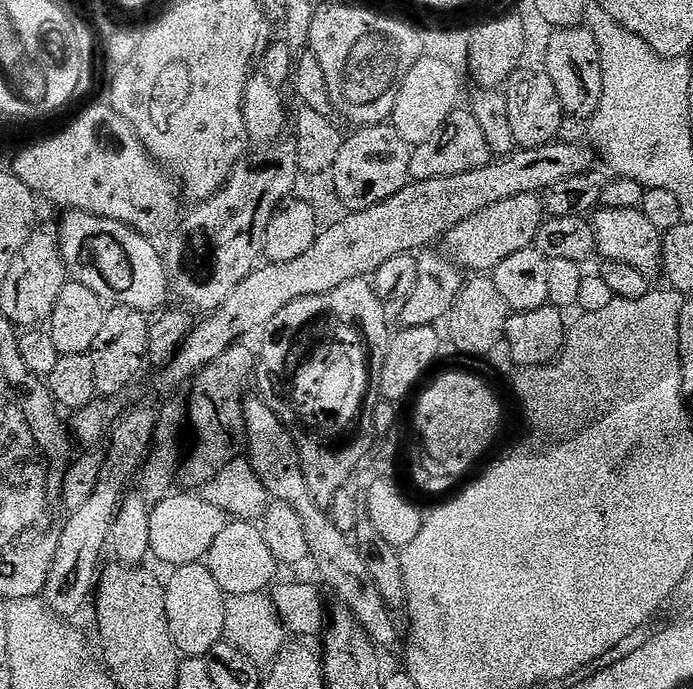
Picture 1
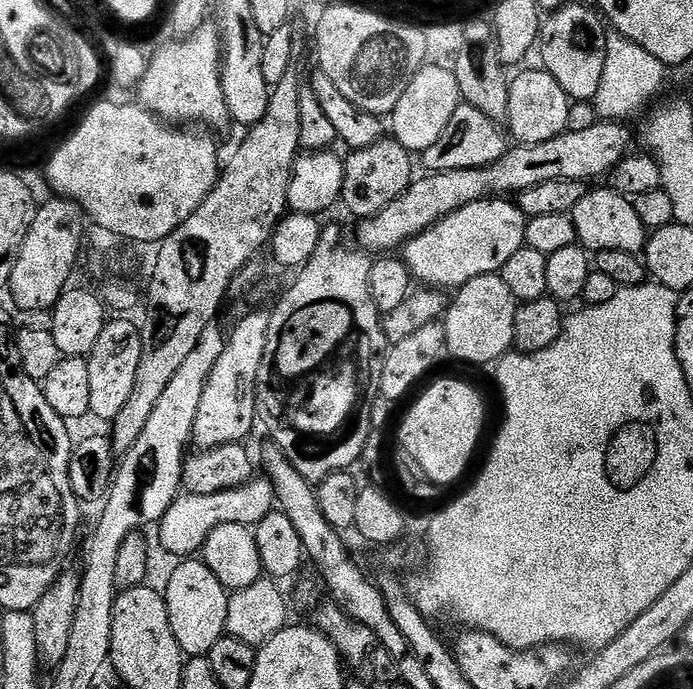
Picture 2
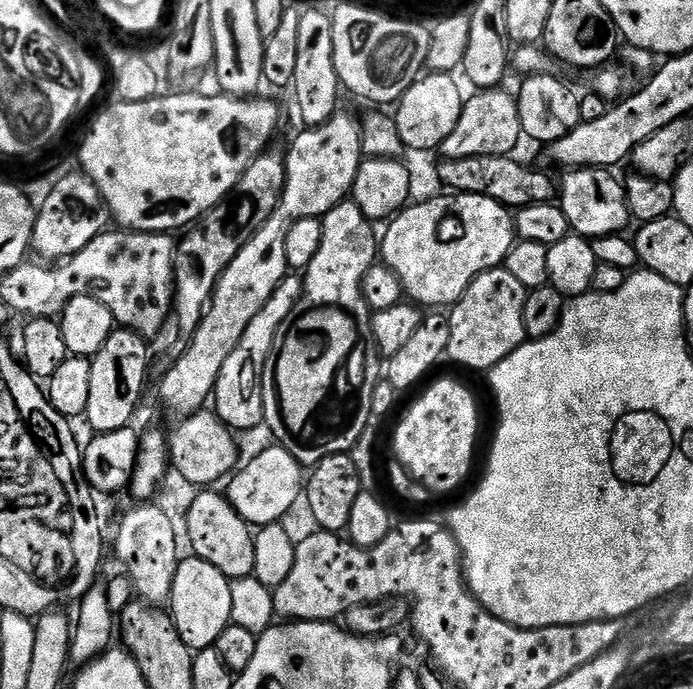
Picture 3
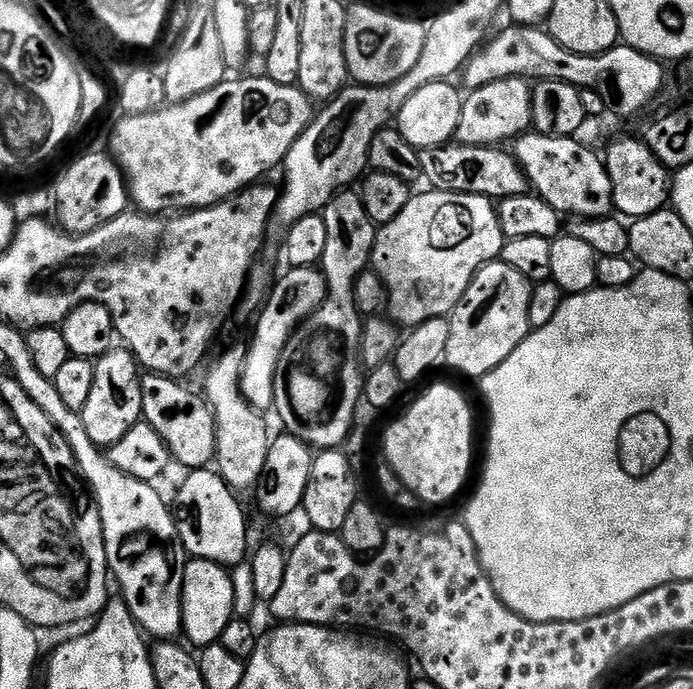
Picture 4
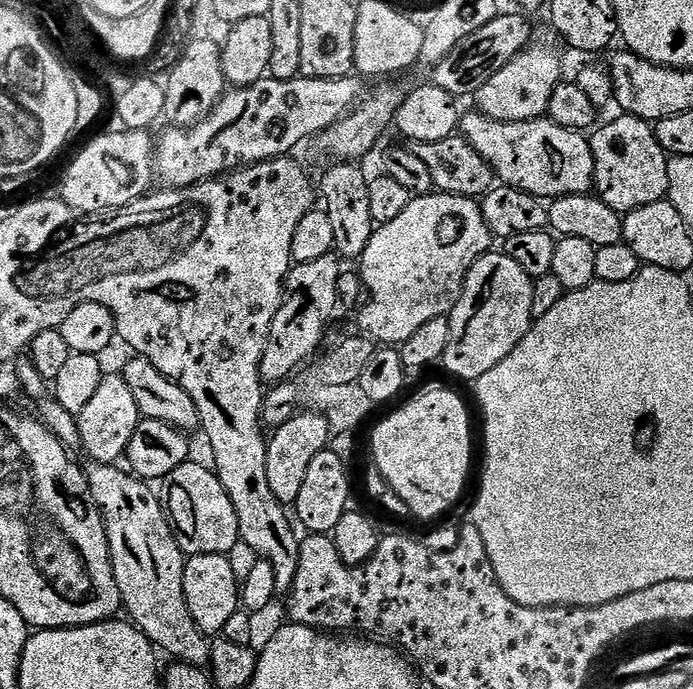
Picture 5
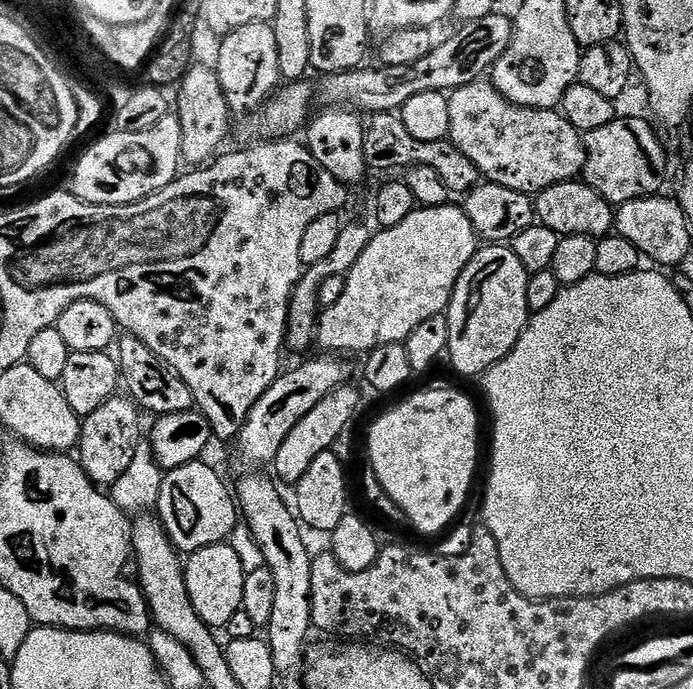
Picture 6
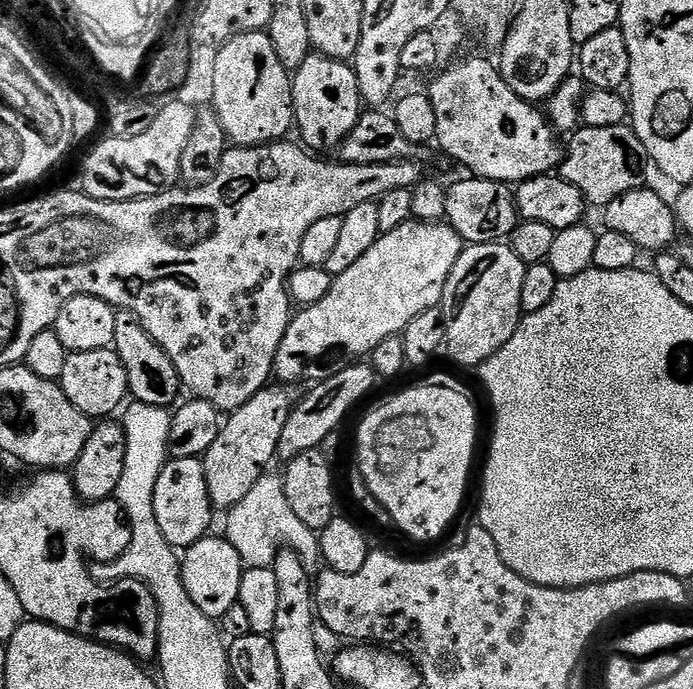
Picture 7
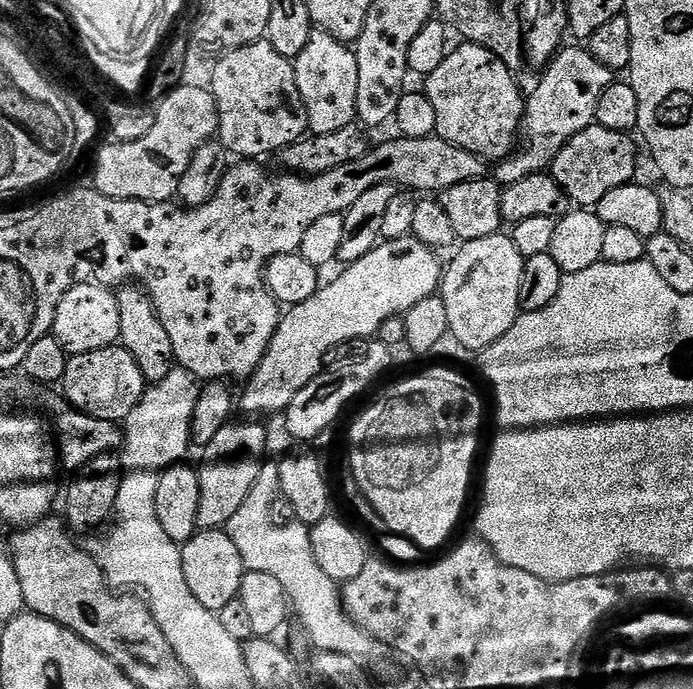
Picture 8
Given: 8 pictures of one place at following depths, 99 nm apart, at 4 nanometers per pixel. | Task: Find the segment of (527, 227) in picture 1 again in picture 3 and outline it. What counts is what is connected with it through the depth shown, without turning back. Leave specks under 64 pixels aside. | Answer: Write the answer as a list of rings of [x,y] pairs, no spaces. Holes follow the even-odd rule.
[[[469,192],[444,195],[448,196],[436,196],[433,200],[422,201],[421,204],[415,204],[415,202],[409,203],[403,211],[391,217],[390,223],[387,225],[389,228],[386,229],[385,232],[382,232],[382,243],[378,248],[382,260],[388,263],[389,270],[392,271],[395,279],[400,281],[407,299],[428,310],[444,310],[440,308],[446,307],[445,309],[447,309],[449,306],[455,306],[455,304],[464,297],[465,292],[477,283],[479,276],[481,276],[483,272],[490,272],[494,268],[501,267],[501,265],[507,261],[508,253],[512,251],[512,245],[517,243],[518,240],[513,213],[505,208],[503,204],[499,204],[494,198],[490,198],[489,196],[475,196]]]

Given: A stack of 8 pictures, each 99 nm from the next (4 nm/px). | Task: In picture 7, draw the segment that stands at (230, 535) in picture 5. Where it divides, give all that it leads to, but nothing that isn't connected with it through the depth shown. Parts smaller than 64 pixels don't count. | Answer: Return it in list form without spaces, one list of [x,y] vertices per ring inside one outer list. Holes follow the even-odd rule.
[[[200,458],[169,459],[162,474],[158,474],[158,486],[154,486],[154,514],[166,542],[183,550],[209,535],[214,509],[210,502],[210,490],[206,484],[204,461]]]

